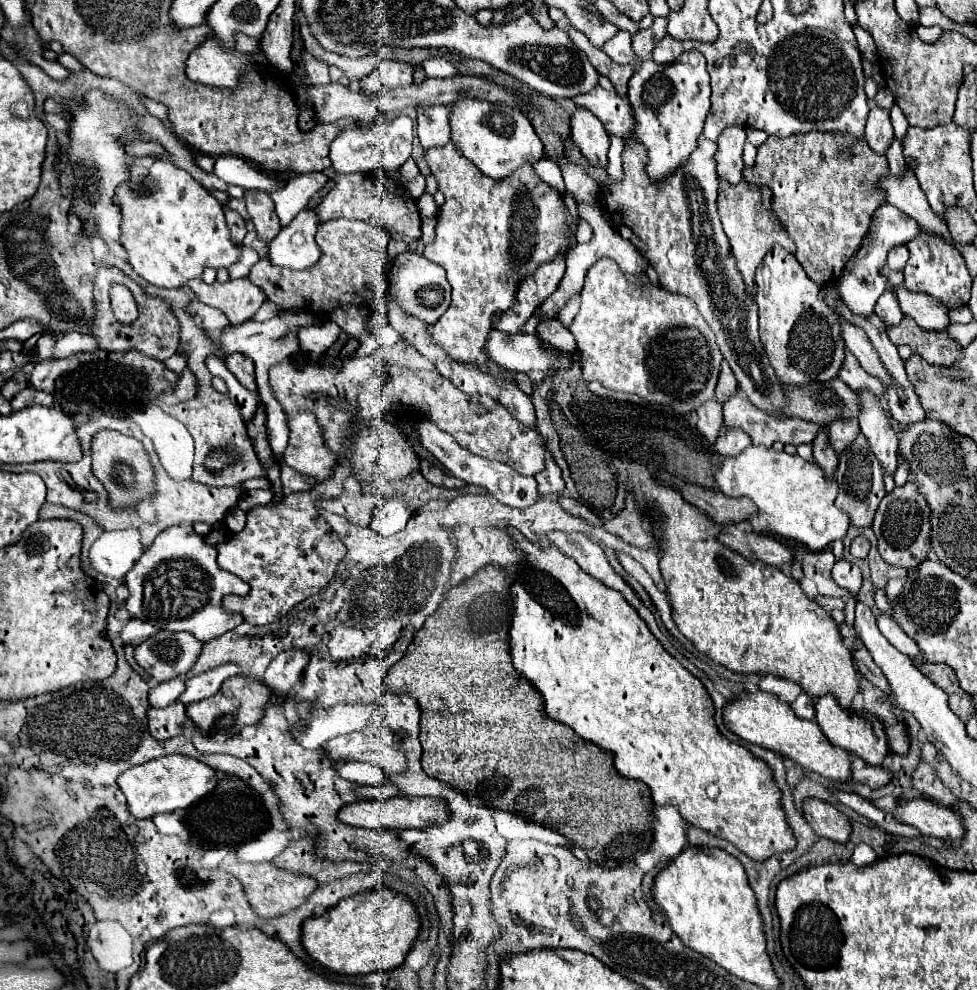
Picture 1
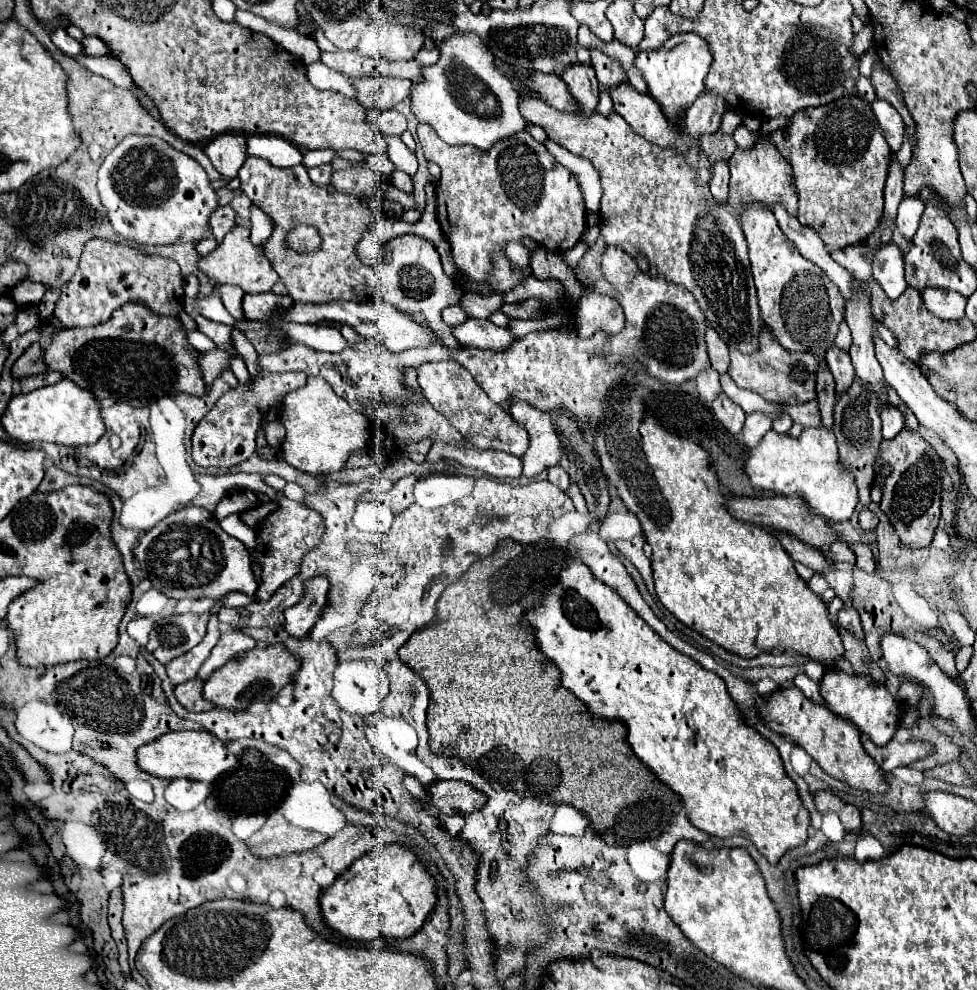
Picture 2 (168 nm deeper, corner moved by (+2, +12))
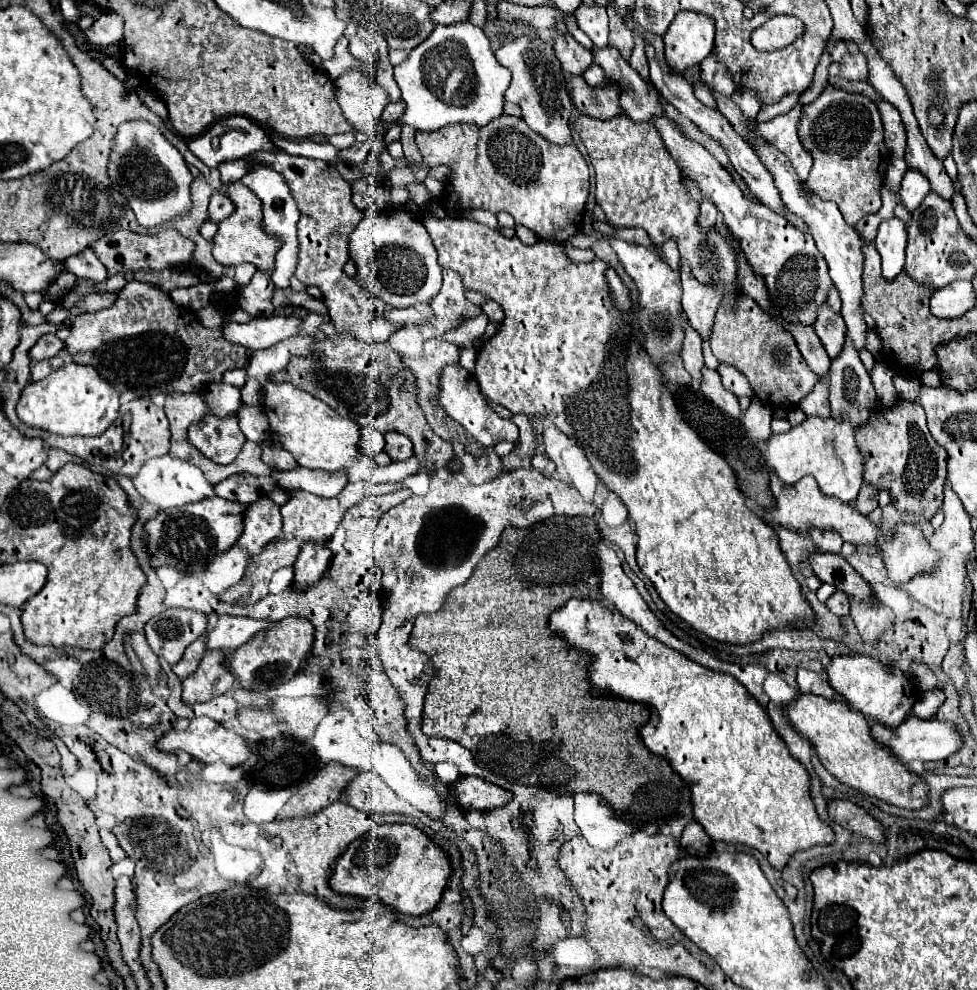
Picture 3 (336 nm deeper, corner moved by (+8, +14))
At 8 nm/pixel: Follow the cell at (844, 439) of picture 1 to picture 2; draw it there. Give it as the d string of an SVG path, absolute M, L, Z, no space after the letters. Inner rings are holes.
M832 346L826 352L826 364L834 374L836 392L838 394L844 392L844 388L848 388L848 384L852 384L852 380L854 380L854 366L852 366L852 360L850 360L848 352L838 348L838 346Z

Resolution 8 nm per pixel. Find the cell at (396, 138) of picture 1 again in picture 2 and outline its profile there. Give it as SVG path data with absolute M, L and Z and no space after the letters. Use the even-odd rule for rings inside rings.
M398 110L380 112L380 116L372 124L380 128L380 132L390 134L390 136L402 136L402 132L406 130L406 118Z

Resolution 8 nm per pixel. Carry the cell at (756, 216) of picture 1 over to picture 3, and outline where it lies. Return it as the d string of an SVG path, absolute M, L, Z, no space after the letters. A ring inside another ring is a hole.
M796 104L788 114L782 114L782 116L776 116L774 120L770 120L770 122L758 124L756 136L760 140L776 146L778 152L782 152L790 160L790 164L794 166L800 182L806 182L808 172L812 168L812 158L802 148L798 134L796 134L800 112L802 112L802 108L800 108L800 104Z

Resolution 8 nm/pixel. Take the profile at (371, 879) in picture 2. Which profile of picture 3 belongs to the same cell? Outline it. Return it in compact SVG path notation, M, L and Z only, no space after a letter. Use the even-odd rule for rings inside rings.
M382 824L348 846L328 884L338 894L380 900L406 916L424 916L438 906L450 872L446 854L424 832L410 824Z

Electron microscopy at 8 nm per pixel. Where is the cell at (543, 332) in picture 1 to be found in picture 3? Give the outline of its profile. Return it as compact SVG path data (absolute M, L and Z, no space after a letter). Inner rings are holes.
M488 300L488 302L482 306L482 312L484 312L490 320L494 320L494 322L502 322L502 320L504 320L504 312L502 312L502 308L498 306L498 302Z

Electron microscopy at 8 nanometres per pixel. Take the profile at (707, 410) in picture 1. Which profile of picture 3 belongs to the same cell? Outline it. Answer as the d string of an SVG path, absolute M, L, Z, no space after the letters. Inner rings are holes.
M686 326L686 338L682 344L682 360L684 360L684 368L686 372L692 376L692 380L696 384L700 384L702 378L702 366L704 366L704 356L702 356L702 338L700 334Z

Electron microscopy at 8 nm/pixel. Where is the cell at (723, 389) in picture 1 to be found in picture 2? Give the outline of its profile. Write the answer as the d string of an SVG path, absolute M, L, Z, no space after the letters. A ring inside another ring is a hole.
M706 326L706 348L710 362L718 374L724 374L728 370L728 346L726 342L718 336L718 332L712 326Z

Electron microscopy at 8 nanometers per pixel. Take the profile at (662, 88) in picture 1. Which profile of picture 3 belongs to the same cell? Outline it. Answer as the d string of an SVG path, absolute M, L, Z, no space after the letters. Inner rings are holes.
M678 12L676 20L668 26L668 32L664 34L664 52L670 70L678 76L684 76L686 70L690 70L690 66L698 66L712 50L714 50L714 22L710 22L710 18L704 14Z

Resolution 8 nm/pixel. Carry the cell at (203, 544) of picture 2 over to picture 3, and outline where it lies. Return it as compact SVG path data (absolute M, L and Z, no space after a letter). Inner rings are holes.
M218 496L186 504L180 508L162 510L144 526L144 548L150 554L150 566L172 566L182 574L196 574L206 568L218 554L234 546L242 534L242 516L246 506Z

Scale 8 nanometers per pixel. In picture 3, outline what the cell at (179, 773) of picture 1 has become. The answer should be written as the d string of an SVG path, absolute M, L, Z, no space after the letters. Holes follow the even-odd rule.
M196 718L196 720L190 722L190 726L186 730L170 730L170 732L166 732L164 736L160 736L156 740L156 748L160 752L166 752L166 754L186 752L186 754L190 754L194 760L198 760L204 766L214 764L214 762L224 762L228 766L240 766L252 756L252 748L238 734L234 734L232 730L228 730L222 724L214 722L212 718Z

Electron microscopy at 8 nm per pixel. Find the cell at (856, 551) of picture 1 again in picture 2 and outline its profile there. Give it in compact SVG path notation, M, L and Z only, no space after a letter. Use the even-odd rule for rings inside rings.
M864 508L864 510L860 512L860 528L862 528L862 530L872 530L872 528L876 528L876 526L878 526L878 516L872 514L868 508Z

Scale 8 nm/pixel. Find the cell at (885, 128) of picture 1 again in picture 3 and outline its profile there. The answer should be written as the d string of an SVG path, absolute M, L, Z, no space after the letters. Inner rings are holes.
M878 100L876 106L878 106L878 112L880 112L882 122L884 122L886 146L892 150L894 156L902 158L904 150L906 150L906 132L904 132L900 112L892 104L888 104L886 100Z

